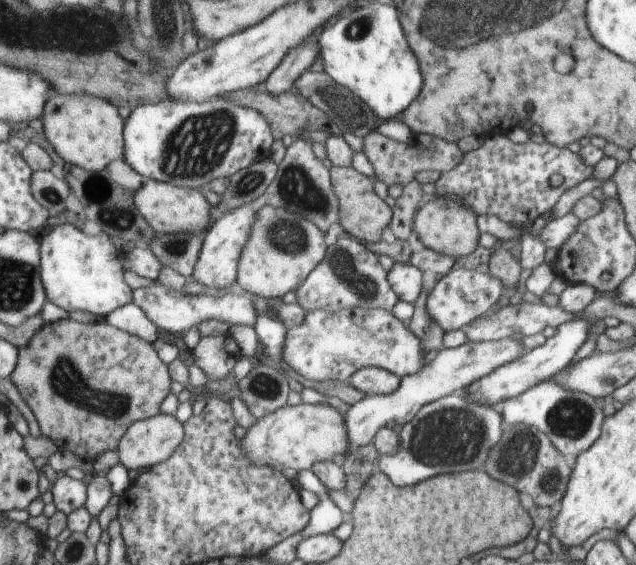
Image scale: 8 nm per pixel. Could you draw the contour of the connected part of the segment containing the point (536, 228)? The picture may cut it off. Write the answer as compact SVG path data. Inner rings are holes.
M538 217L530 226L527 226L531 228L531 231L526 231L525 234L522 234L518 241L522 246L519 260L521 268L526 268L526 270L534 269L544 262L547 246L542 242L539 234L546 225L546 220Z

